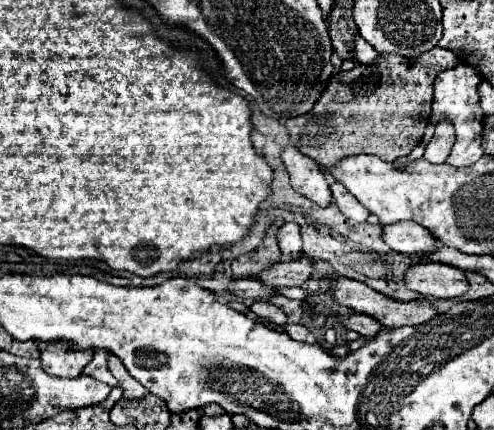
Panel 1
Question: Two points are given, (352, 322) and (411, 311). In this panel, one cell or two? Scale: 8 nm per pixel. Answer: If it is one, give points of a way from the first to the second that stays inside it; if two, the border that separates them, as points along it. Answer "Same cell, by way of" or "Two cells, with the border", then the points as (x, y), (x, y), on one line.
Two cells, with the border (353, 313), (367, 314), (368, 316), (375, 318), (383, 327)

